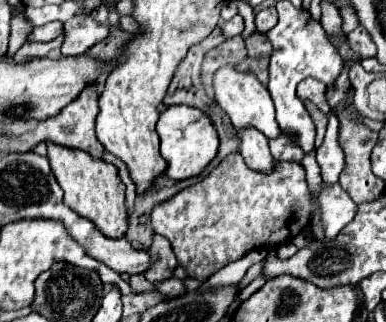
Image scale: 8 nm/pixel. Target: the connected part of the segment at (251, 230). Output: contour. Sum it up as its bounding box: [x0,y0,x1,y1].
[151,153,357,281]

